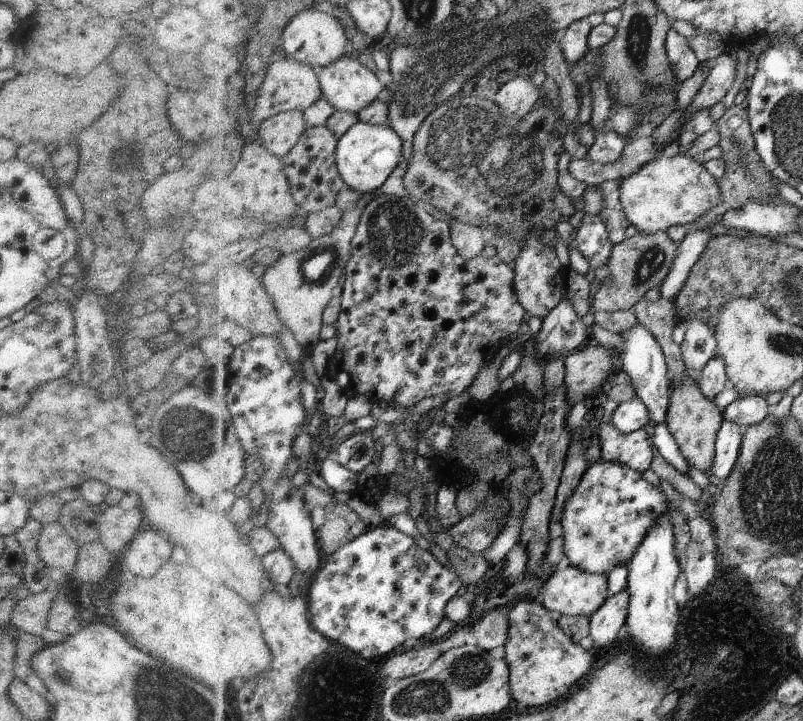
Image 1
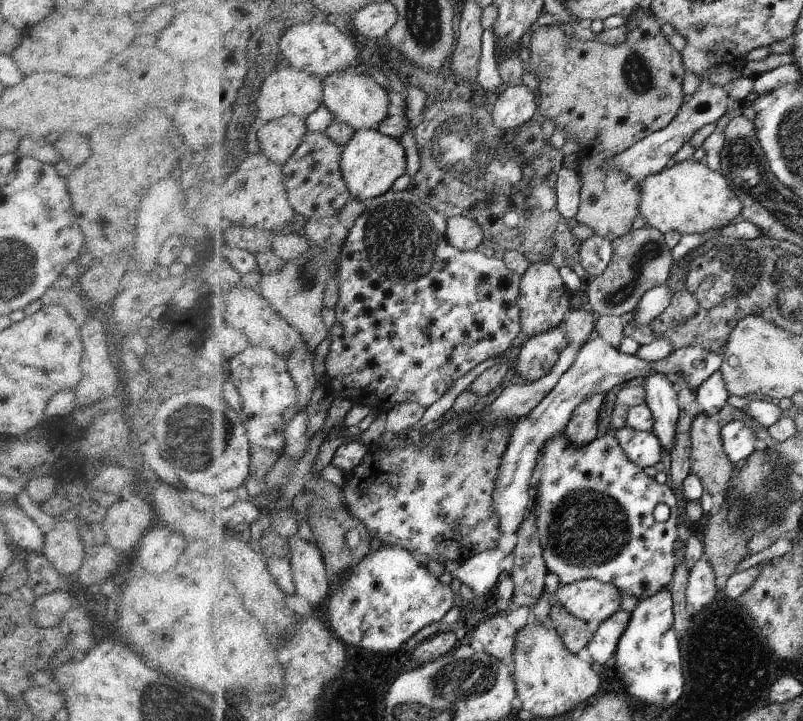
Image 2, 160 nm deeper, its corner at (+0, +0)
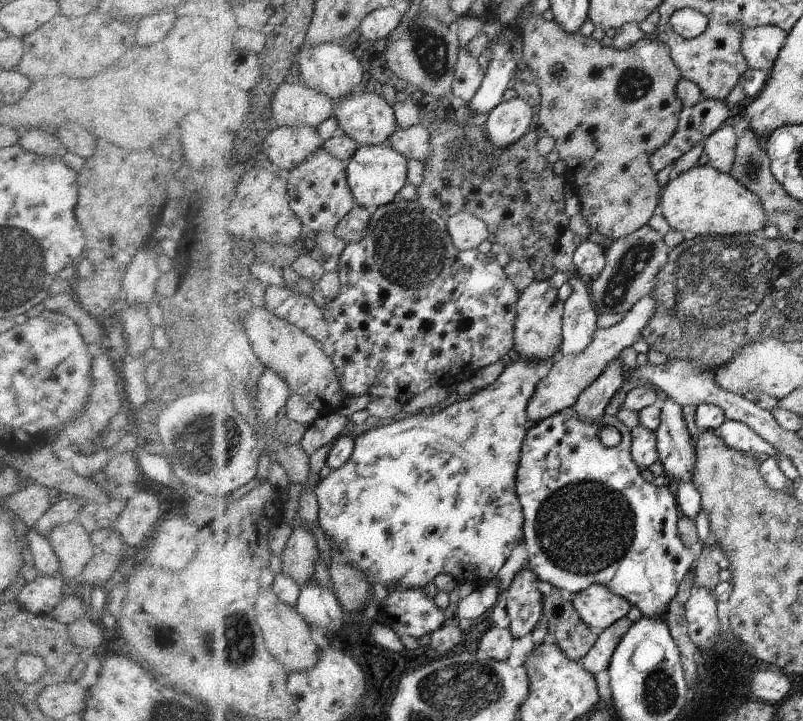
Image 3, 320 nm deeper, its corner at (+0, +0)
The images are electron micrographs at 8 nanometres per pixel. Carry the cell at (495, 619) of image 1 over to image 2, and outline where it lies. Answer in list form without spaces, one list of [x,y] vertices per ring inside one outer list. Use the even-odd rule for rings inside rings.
[[[496,616],[479,624],[470,637],[474,645],[480,642],[490,656],[504,658],[513,654],[516,630],[504,616]]]

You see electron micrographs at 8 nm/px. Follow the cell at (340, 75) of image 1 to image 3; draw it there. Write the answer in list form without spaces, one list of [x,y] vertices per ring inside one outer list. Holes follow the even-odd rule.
[[[374,84],[365,93],[353,93],[340,103],[337,118],[341,123],[341,128],[362,147],[384,145],[390,142],[394,134],[401,128],[394,106],[388,104],[388,100],[382,96]]]

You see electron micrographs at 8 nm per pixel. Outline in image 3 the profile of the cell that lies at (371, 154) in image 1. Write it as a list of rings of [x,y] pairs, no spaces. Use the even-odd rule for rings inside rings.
[[[390,142],[384,145],[361,146],[348,166],[349,182],[358,204],[376,210],[393,204],[402,188],[409,184],[409,164],[409,159],[395,150]]]

